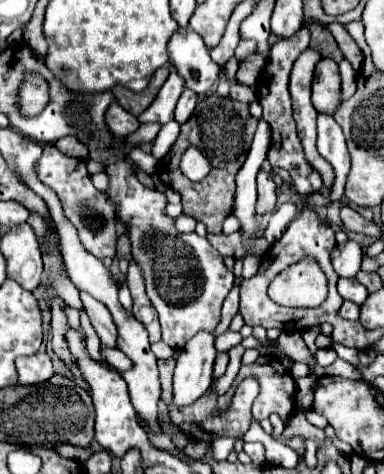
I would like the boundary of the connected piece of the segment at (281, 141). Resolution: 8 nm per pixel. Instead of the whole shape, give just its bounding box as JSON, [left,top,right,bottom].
[256,28,322,194]

